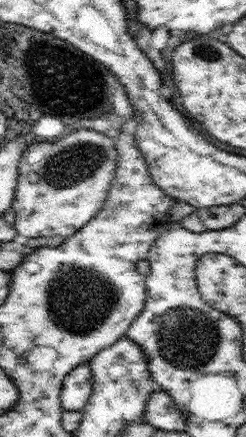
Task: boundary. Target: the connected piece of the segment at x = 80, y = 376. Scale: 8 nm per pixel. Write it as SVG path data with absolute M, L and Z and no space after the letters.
M89 362L77 365L64 379L60 394L62 409L81 411L90 399L93 378Z

